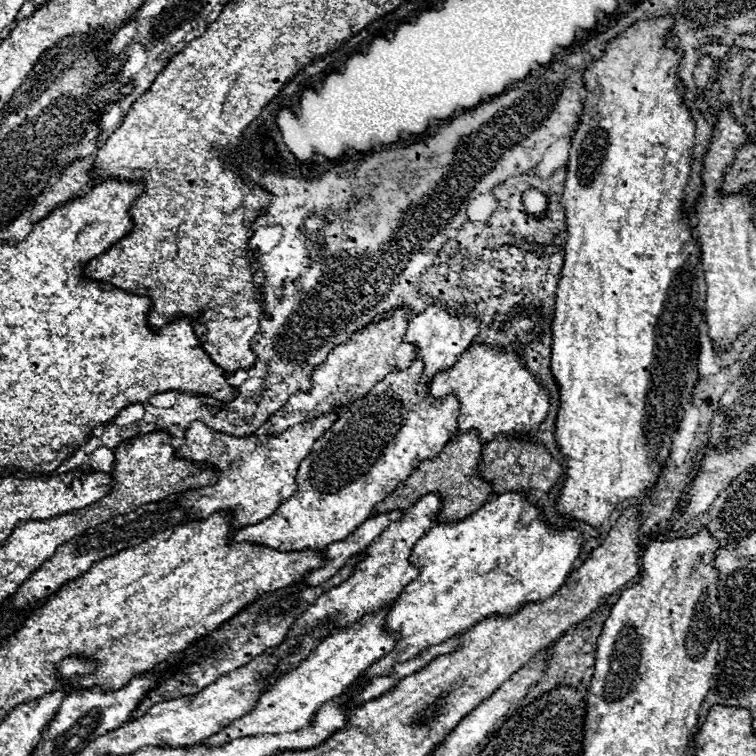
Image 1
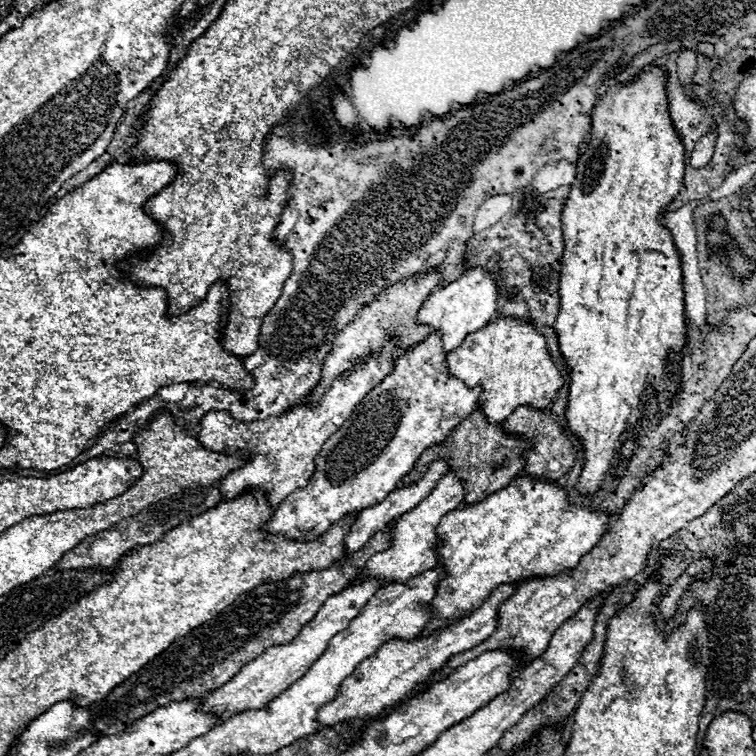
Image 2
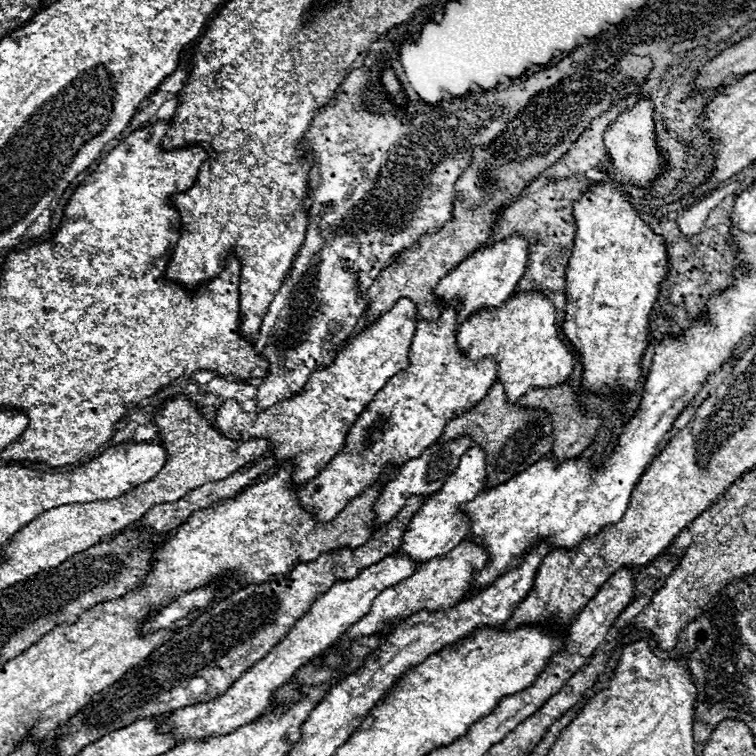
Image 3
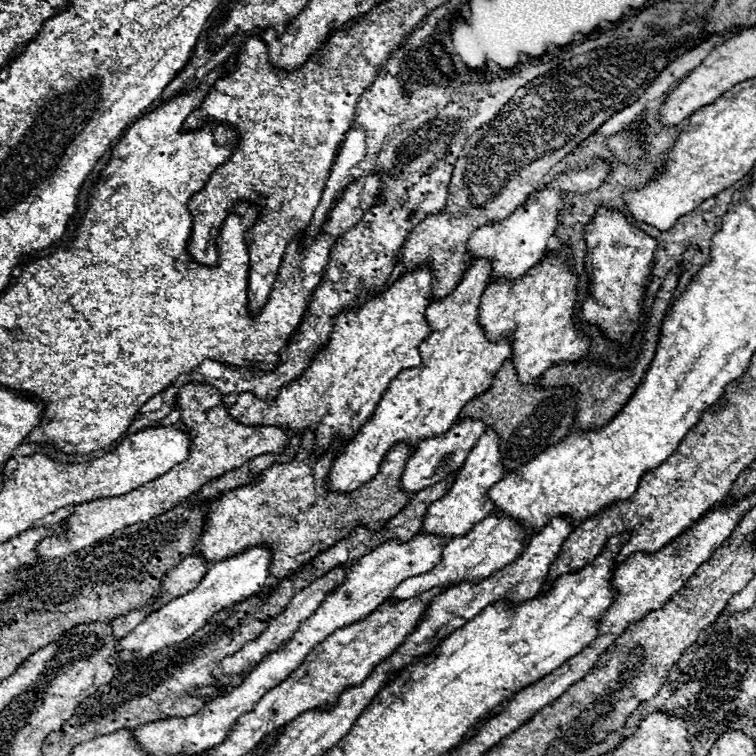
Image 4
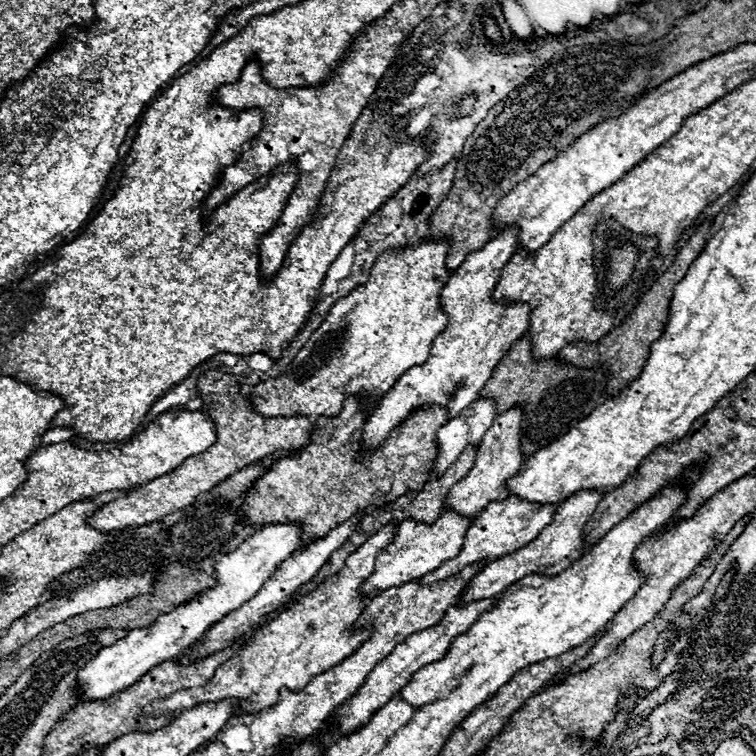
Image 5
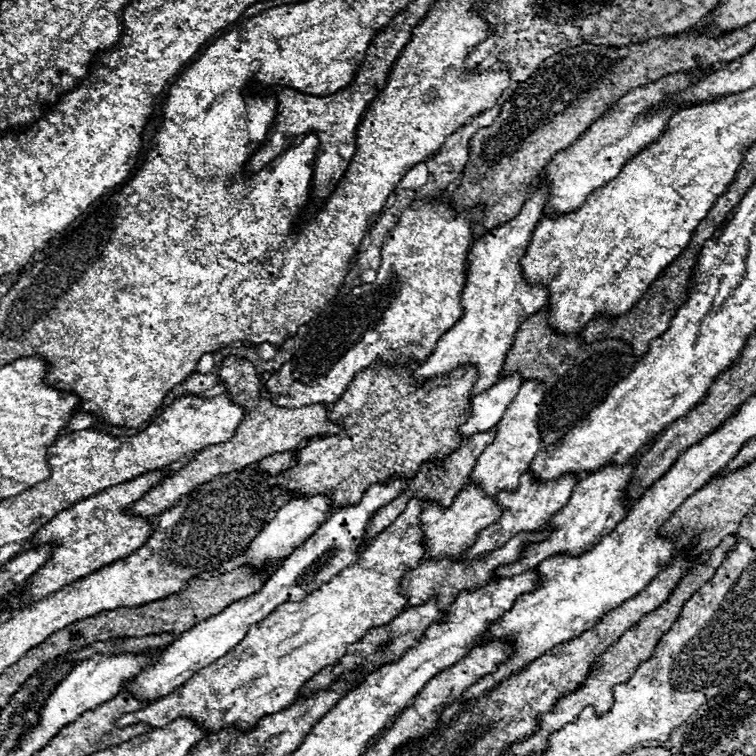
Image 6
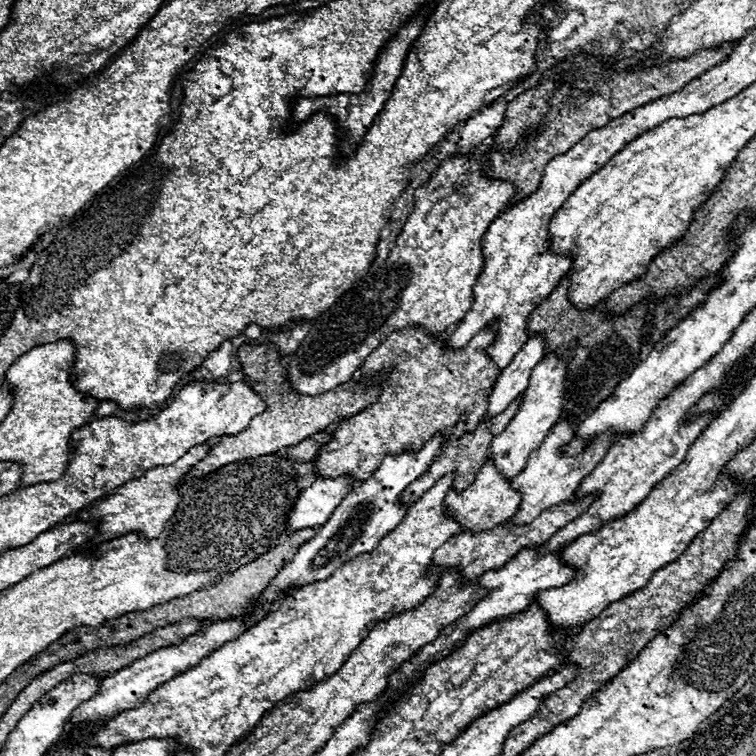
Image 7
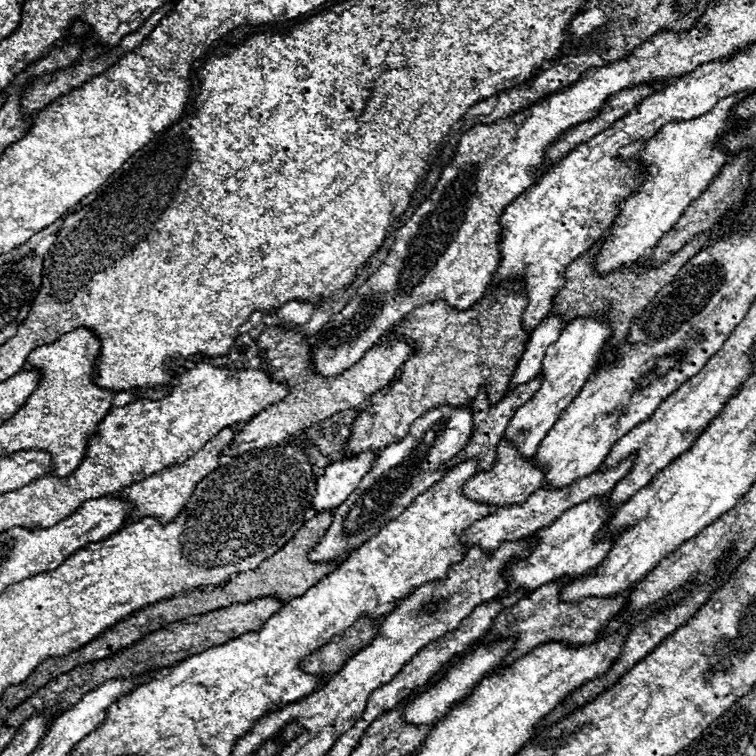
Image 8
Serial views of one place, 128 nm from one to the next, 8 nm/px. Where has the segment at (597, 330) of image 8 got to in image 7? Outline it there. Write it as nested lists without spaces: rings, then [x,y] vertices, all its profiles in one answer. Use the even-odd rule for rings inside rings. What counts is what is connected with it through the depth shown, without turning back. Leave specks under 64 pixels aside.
[[[556,354],[546,356],[536,370],[532,372],[528,390],[524,390],[522,398],[524,402],[520,404],[518,412],[514,414],[512,422],[504,428],[502,434],[498,434],[490,448],[488,448],[488,460],[494,462],[496,470],[500,470],[500,474],[504,474],[508,480],[516,478],[524,468],[526,468],[526,460],[528,456],[542,444],[542,440],[546,438],[546,434],[550,432],[550,428],[556,424],[556,420],[560,418],[560,410],[564,404],[564,376],[566,376],[566,362],[562,362]]]

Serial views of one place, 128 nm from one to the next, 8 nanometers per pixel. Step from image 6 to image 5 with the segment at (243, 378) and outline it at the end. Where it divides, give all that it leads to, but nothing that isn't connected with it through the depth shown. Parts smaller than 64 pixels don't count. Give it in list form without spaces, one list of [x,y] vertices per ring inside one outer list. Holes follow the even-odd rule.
[[[220,370],[204,372],[198,378],[198,398],[202,400],[202,410],[208,410],[208,414],[212,414],[212,420],[216,422],[216,432],[220,434],[220,442],[204,450],[204,454],[188,458],[176,470],[142,484],[138,490],[126,494],[124,498],[106,502],[88,518],[88,526],[100,532],[112,532],[126,526],[162,520],[164,516],[176,512],[178,508],[192,504],[200,492],[212,490],[218,482],[242,470],[244,466],[258,462],[276,450],[292,452],[300,446],[306,446],[310,434],[314,432],[314,424],[304,416],[262,418],[254,414],[248,406],[248,398],[240,396],[240,386],[236,384],[236,380]]]

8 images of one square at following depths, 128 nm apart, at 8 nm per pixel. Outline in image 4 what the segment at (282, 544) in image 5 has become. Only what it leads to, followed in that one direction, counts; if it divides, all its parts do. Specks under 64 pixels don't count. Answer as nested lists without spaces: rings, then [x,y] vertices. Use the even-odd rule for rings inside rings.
[[[258,546],[250,548],[250,550],[246,550],[246,552],[242,552],[234,558],[212,564],[210,570],[204,574],[204,578],[200,580],[200,584],[192,592],[168,602],[158,612],[144,618],[144,622],[140,622],[126,638],[122,638],[118,642],[120,650],[140,652],[140,656],[134,662],[130,662],[128,666],[134,666],[136,662],[148,658],[152,652],[156,652],[160,648],[180,644],[184,638],[188,638],[196,630],[200,630],[206,624],[206,620],[212,614],[216,614],[218,610],[228,608],[228,606],[244,600],[244,598],[264,590],[266,580],[268,580],[268,566],[270,566],[270,550],[268,548],[258,548]]]

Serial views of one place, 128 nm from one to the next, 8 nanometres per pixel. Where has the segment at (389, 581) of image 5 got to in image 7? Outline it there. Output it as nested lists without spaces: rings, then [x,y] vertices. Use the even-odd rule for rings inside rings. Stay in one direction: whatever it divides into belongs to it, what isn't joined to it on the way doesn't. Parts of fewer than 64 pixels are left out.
[[[490,460],[480,468],[476,480],[466,490],[462,490],[460,494],[450,490],[448,498],[444,500],[444,508],[448,516],[460,522],[460,532],[472,530],[472,534],[480,530],[490,530],[492,526],[498,526],[500,522],[508,520],[510,516],[516,514],[518,506],[520,506],[520,494],[510,488],[510,480],[500,476]]]

